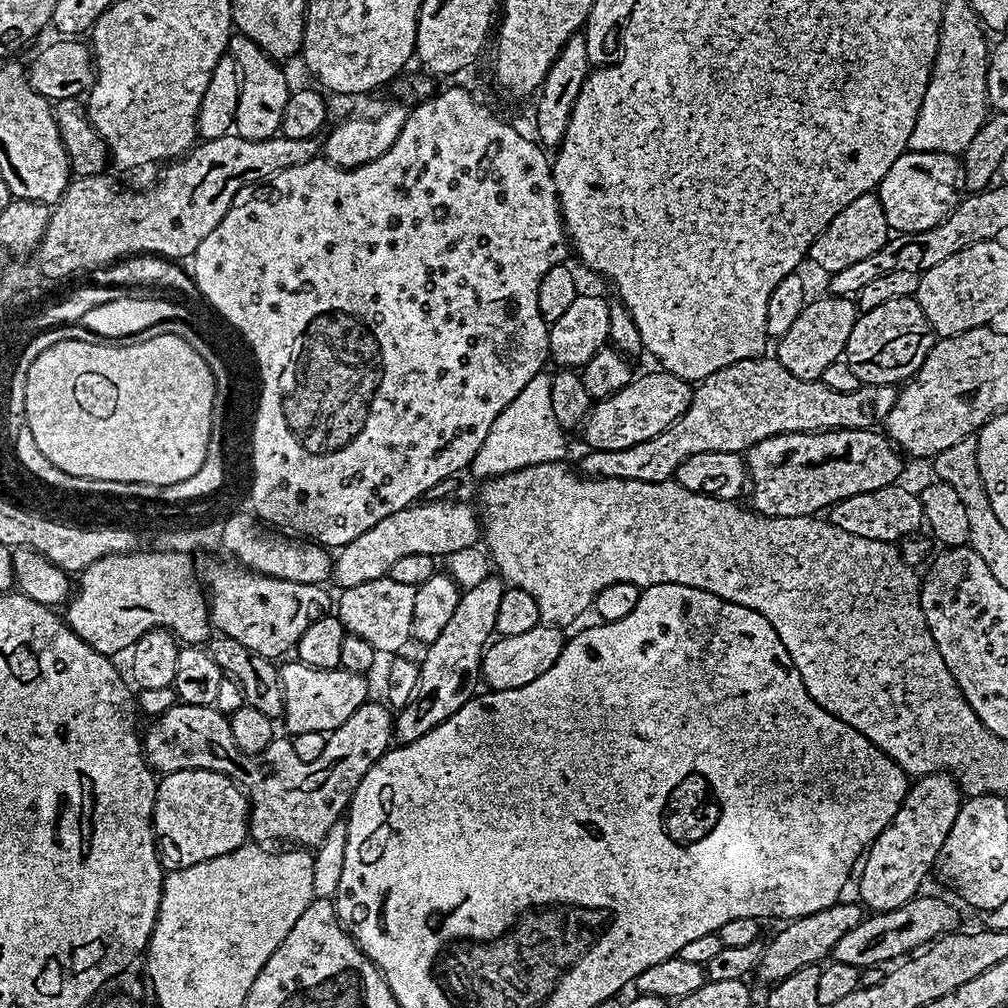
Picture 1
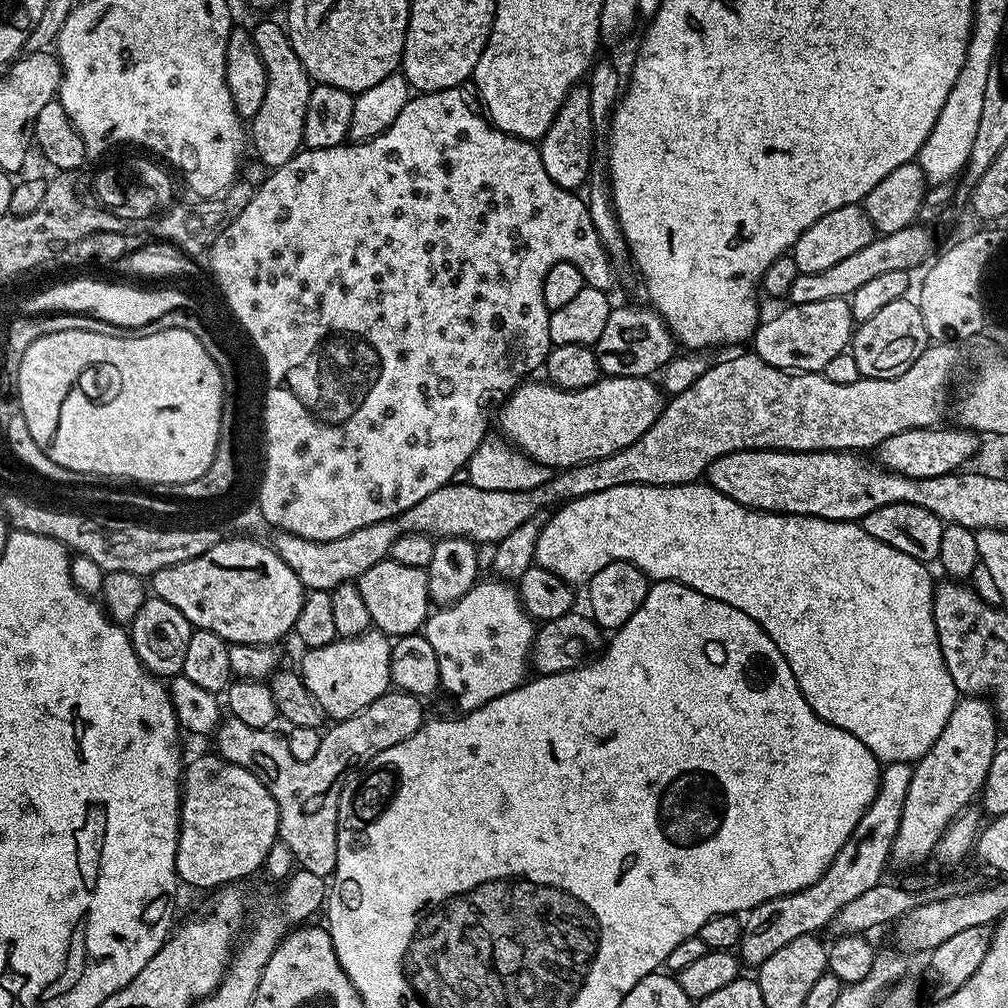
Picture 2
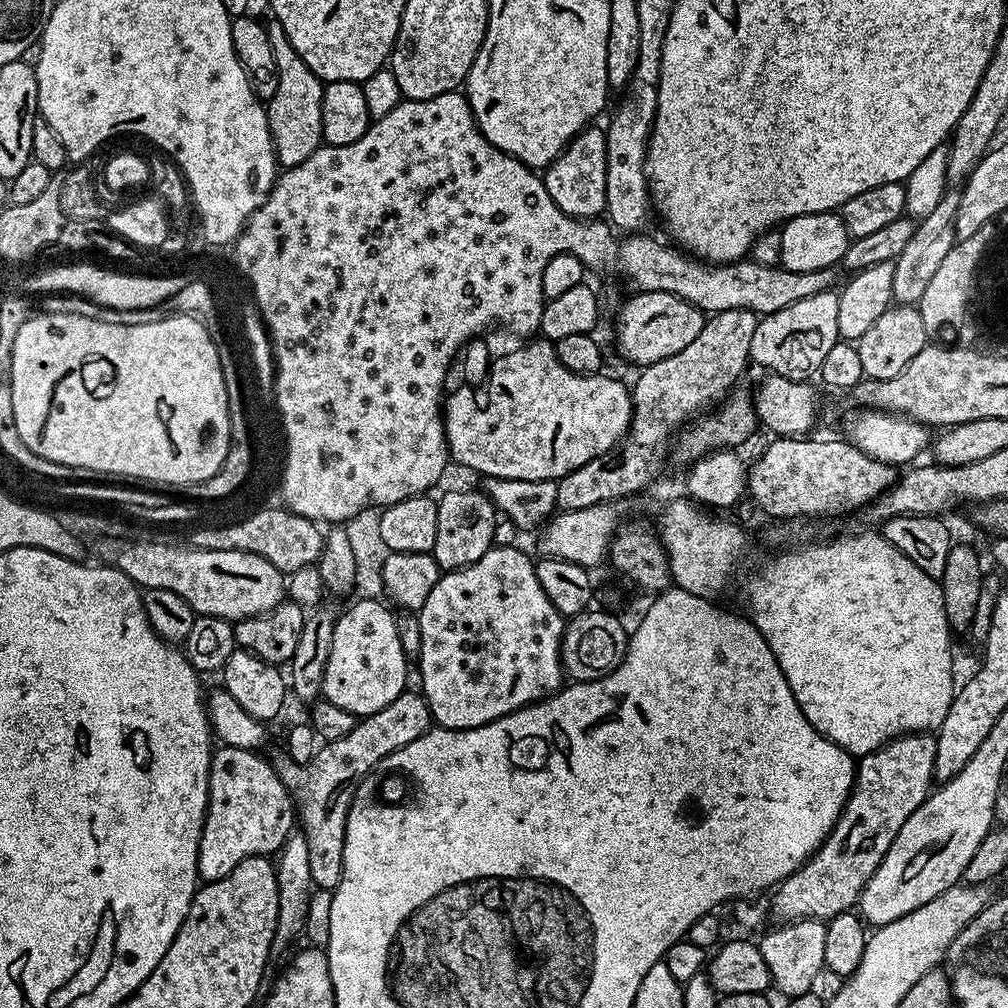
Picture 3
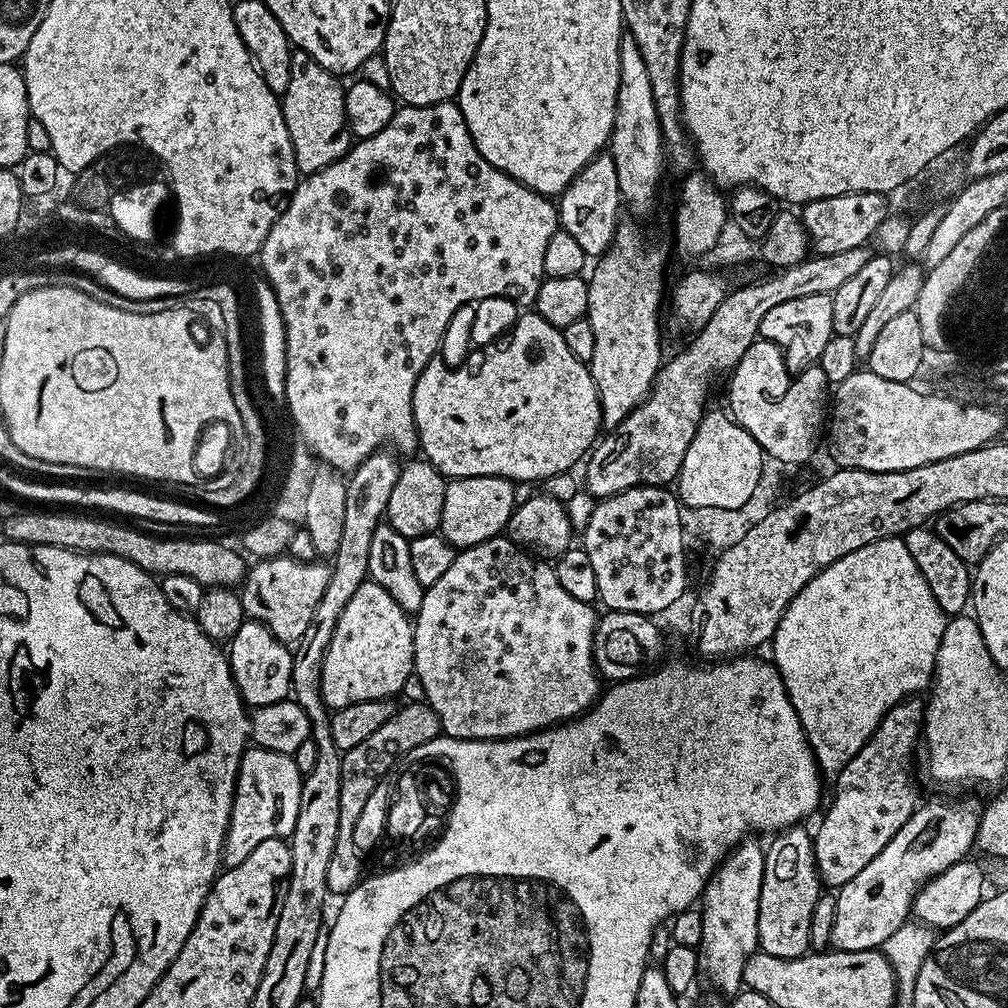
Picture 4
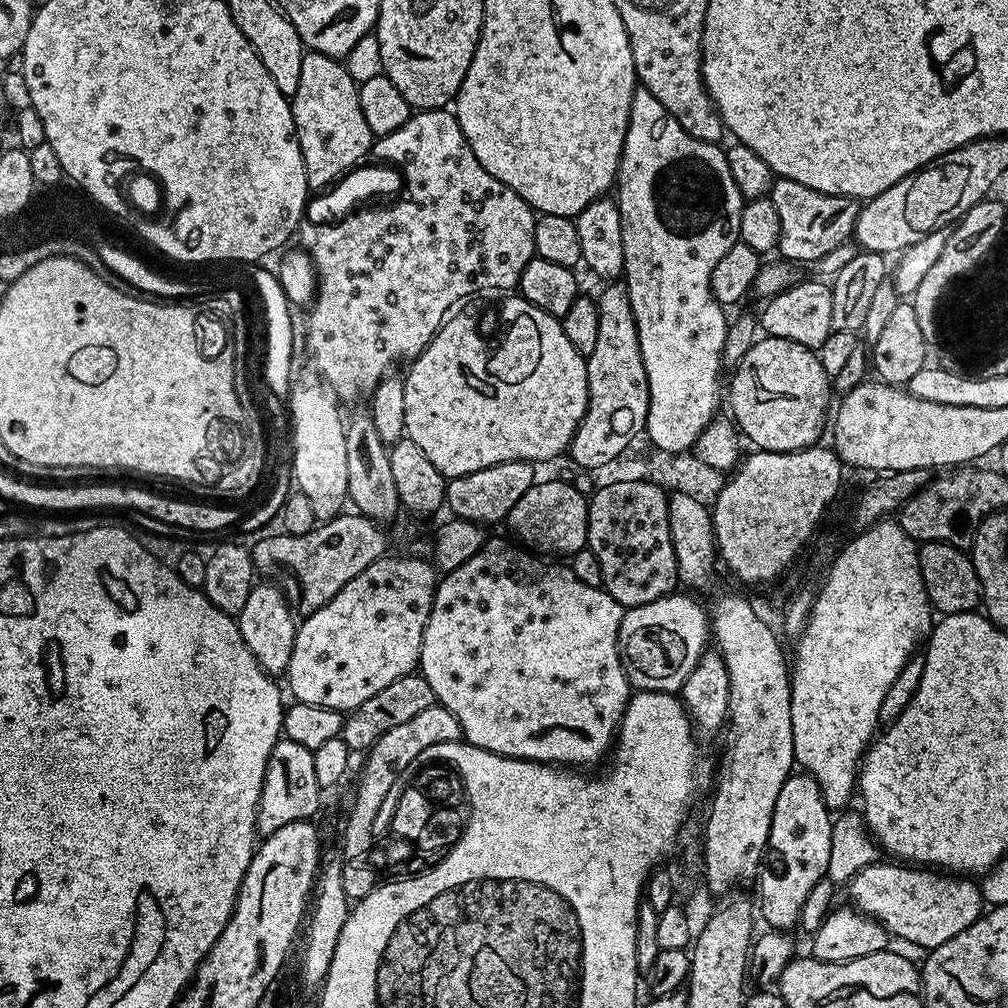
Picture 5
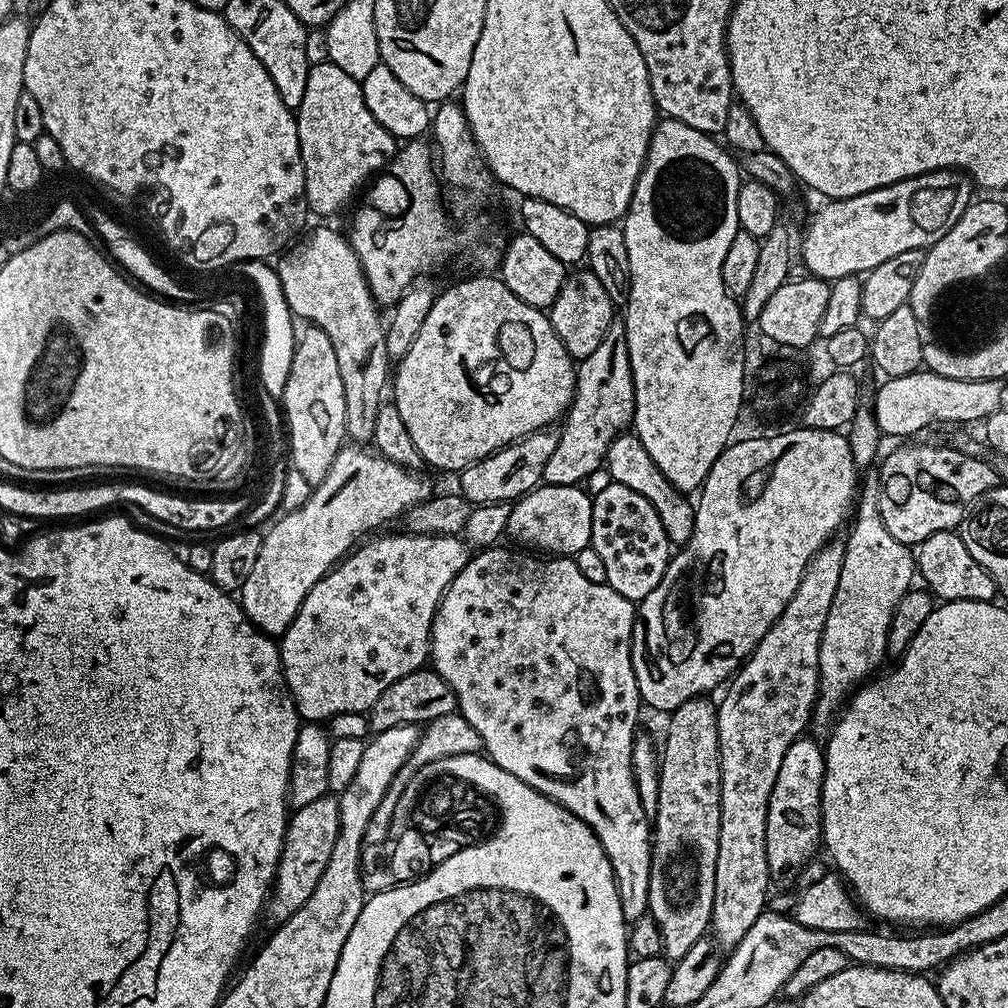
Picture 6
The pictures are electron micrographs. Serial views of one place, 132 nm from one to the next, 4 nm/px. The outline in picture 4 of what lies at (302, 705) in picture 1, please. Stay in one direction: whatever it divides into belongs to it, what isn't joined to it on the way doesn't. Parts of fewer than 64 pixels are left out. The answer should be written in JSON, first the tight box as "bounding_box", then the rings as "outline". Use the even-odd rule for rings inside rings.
{"bounding_box":[320,582,414,710],"outline":[[[366,582],[362,586],[358,586],[358,590],[354,590],[354,596],[346,602],[346,610],[342,610],[342,614],[338,618],[338,626],[334,626],[334,634],[330,638],[330,646],[324,654],[322,662],[322,674],[320,675],[320,689],[322,690],[322,698],[329,709],[335,710],[342,706],[350,706],[354,702],[366,702],[367,700],[386,700],[395,697],[395,692],[400,692],[407,682],[408,676],[413,675],[414,665],[412,663],[412,630],[414,624],[410,619],[409,613],[402,611],[398,606],[398,602],[394,602],[394,598],[390,598],[390,594],[386,594],[386,590],[382,590],[382,586]]]}

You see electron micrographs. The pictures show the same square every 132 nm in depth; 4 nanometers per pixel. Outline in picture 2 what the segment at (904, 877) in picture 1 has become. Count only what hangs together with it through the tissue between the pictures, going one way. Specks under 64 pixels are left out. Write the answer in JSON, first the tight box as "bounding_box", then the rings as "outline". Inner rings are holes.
{"bounding_box":[890,699,998,868],"outline":[[[957,699],[950,722],[946,722],[942,734],[938,734],[938,742],[930,746],[921,760],[915,761],[910,790],[906,790],[906,802],[898,822],[898,834],[894,834],[890,857],[893,865],[908,868],[911,864],[922,863],[927,856],[929,859],[956,815],[981,795],[987,771],[998,749],[996,722],[998,716],[987,699]]]}

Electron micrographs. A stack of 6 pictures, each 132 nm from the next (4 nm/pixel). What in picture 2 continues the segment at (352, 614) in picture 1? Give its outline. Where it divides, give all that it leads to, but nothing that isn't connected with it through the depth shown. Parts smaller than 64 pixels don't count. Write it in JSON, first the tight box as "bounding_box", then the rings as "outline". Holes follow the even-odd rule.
{"bounding_box":[358,560,430,638],"outline":[[[379,560],[358,581],[362,602],[370,610],[372,628],[389,638],[414,636],[423,629],[430,615],[428,599],[428,570],[416,566],[401,566],[393,560]]]}

